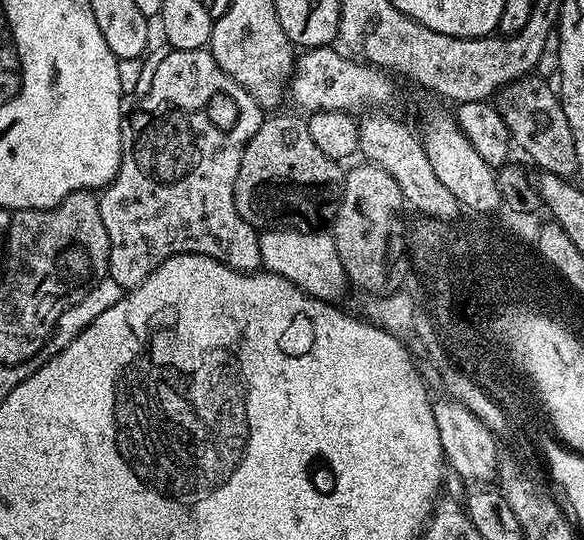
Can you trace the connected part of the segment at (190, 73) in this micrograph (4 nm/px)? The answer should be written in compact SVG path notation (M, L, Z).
M209 48L205 49L170 49L166 51L159 61L154 65L154 74L152 75L152 87L148 87L146 93L137 98L138 106L134 110L129 110L128 116L122 123L122 158L120 167L116 171L114 180L101 190L98 197L98 210L100 219L104 219L104 231L108 231L110 240L110 272L111 277L116 283L120 283L123 291L135 289L160 263L164 263L170 257L175 257L181 253L195 253L216 259L233 269L239 269L242 273L248 273L257 270L262 264L259 230L249 225L236 211L236 199L234 198L234 188L236 187L236 175L240 171L240 158L238 149L236 151L214 151L210 149L210 61L213 59Z

